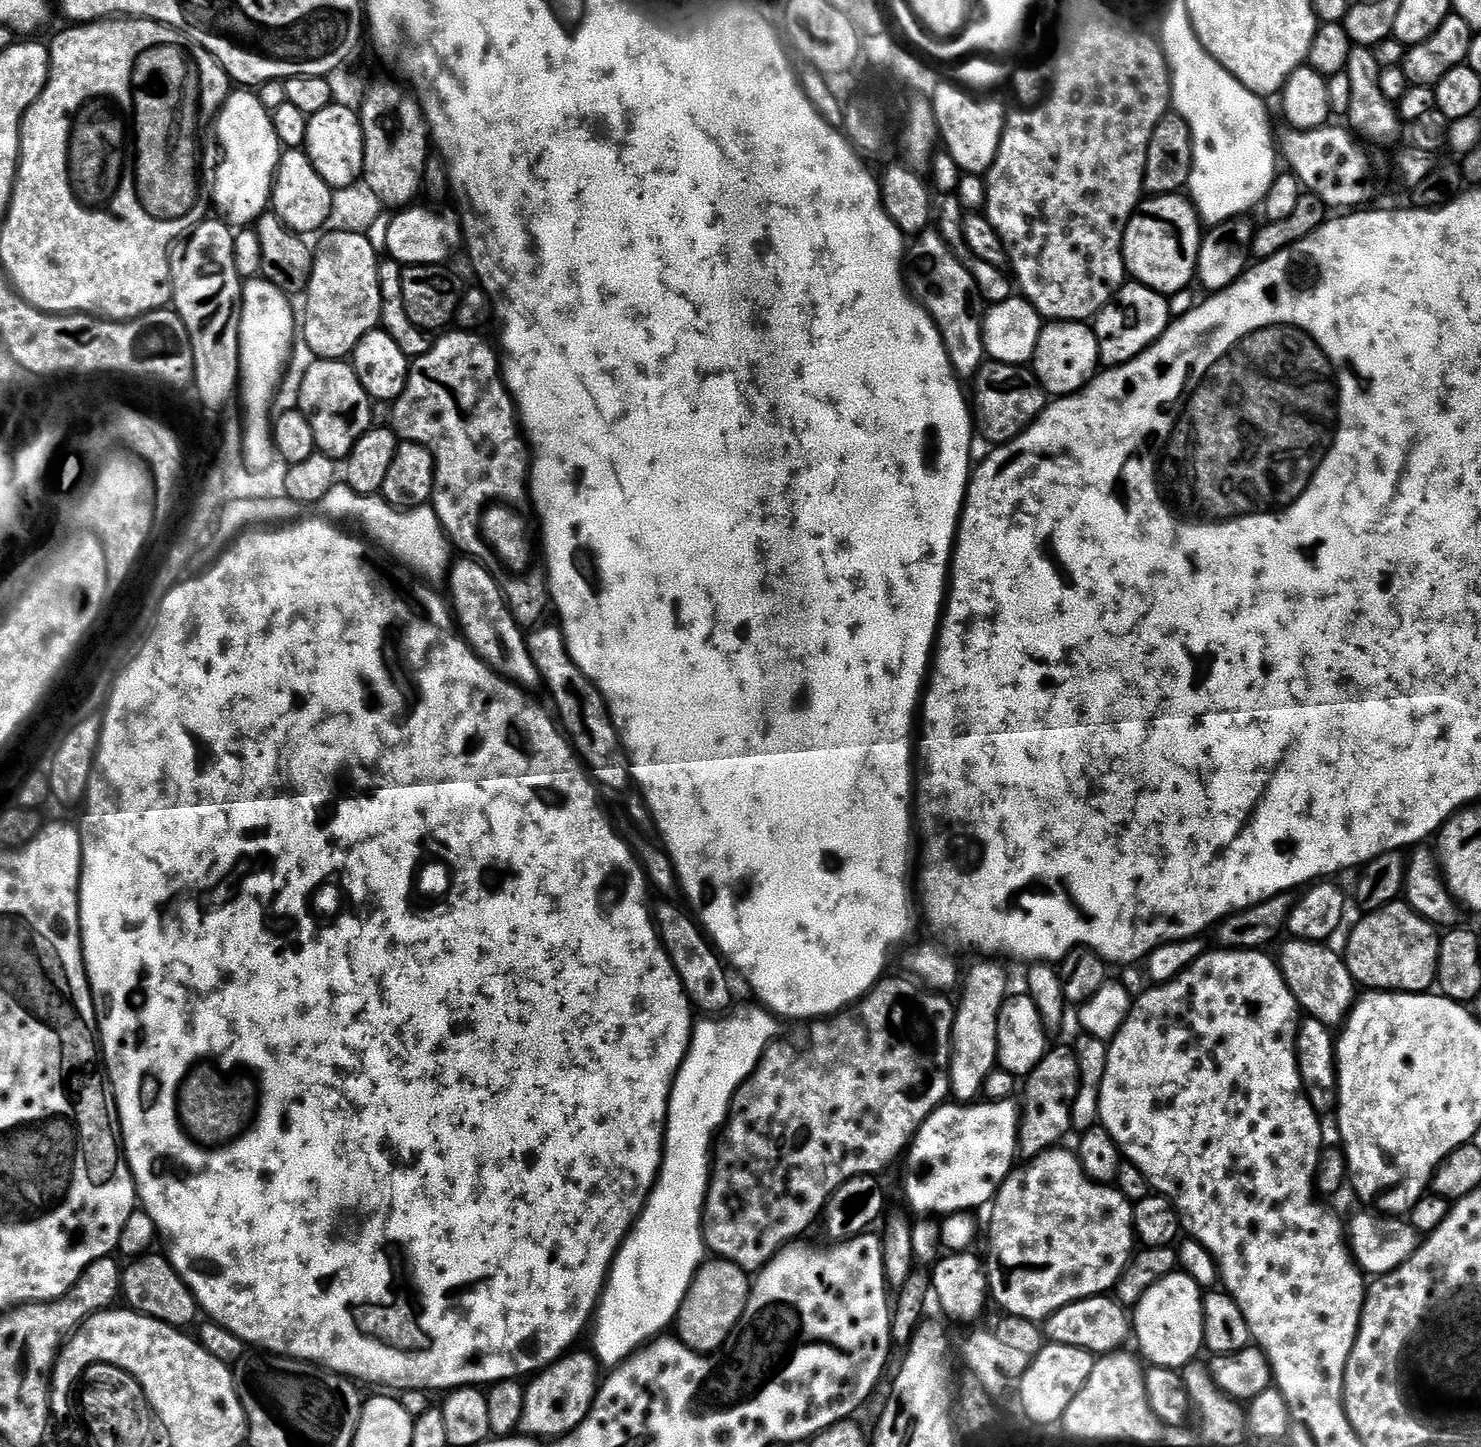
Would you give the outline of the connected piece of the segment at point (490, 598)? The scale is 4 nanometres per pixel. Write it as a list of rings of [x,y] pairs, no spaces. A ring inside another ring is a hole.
[[[460,558],[446,573],[447,595],[450,597],[450,608],[454,613],[459,635],[467,640],[476,655],[481,656],[500,675],[516,681],[525,689],[535,689],[535,684],[541,683],[541,678],[538,666],[534,666],[534,658],[530,658],[525,629],[512,616],[501,585],[488,571],[477,559]]]

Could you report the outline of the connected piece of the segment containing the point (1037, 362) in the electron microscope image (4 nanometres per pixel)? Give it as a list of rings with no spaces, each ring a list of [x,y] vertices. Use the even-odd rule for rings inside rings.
[[[1048,322],[1041,327],[1030,365],[1049,397],[1073,396],[1101,367],[1095,327],[1084,322]]]

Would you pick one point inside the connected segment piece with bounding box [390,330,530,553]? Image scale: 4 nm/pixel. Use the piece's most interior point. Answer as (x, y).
(456, 404)

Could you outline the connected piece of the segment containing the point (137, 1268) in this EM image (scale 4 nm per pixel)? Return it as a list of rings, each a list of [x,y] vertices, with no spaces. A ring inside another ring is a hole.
[[[145,1254],[135,1257],[132,1264],[123,1269],[120,1278],[120,1287],[122,1289],[122,1300],[131,1311],[141,1312],[143,1316],[149,1316],[155,1320],[161,1320],[163,1324],[168,1324],[172,1328],[181,1330],[187,1329],[187,1324],[195,1325],[198,1317],[198,1305],[194,1294],[182,1282],[178,1270],[168,1261],[167,1255],[152,1256]]]

